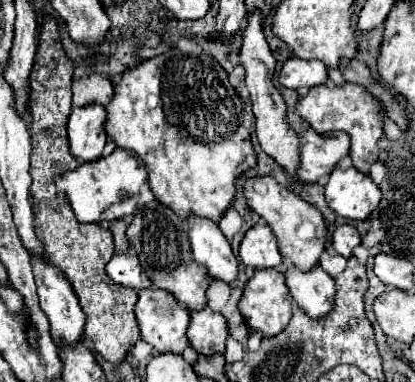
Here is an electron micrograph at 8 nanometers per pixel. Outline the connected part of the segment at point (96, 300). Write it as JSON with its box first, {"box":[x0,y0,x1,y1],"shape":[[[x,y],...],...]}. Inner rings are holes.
{"box":[29,17,139,365],"shape":[[[51,17],[43,19],[39,29],[39,45],[35,55],[35,65],[29,77],[31,87],[31,201],[33,201],[33,217],[35,217],[35,233],[39,241],[45,245],[47,259],[59,267],[65,277],[71,281],[81,309],[87,317],[83,335],[91,341],[93,349],[111,365],[121,365],[129,355],[131,345],[139,339],[139,327],[135,321],[135,303],[137,293],[133,289],[125,289],[115,285],[107,273],[105,265],[109,257],[115,253],[113,235],[99,223],[81,223],[77,221],[69,201],[65,195],[57,193],[57,177],[69,173],[77,167],[77,159],[71,155],[67,145],[67,119],[71,113],[71,83],[73,83],[73,61],[67,59],[61,41],[57,23]],[[39,67],[51,67],[51,77],[45,83],[35,81],[35,73]]]}

